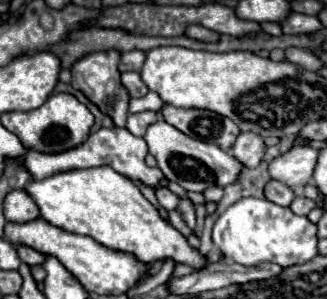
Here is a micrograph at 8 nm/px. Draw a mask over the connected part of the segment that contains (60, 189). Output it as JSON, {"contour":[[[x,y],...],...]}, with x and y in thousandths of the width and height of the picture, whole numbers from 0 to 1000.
{"contour":[[[343,559],[214,565],[135,592],[122,605],[92,599],[73,639],[104,666],[122,719],[214,779],[275,786],[300,813],[416,853],[440,880],[483,866],[532,866],[587,893],[624,893],[624,860],[587,833],[557,779],[544,779],[514,739],[502,739],[465,679],[422,639],[422,625]]]}

